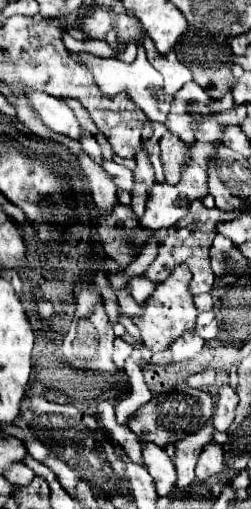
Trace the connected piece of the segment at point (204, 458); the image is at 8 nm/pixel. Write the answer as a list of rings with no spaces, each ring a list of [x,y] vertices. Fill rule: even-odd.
[[[215,442],[205,446],[205,450],[199,456],[195,474],[219,474],[219,476],[223,476],[227,470],[229,470],[229,466],[225,462],[225,450]]]

